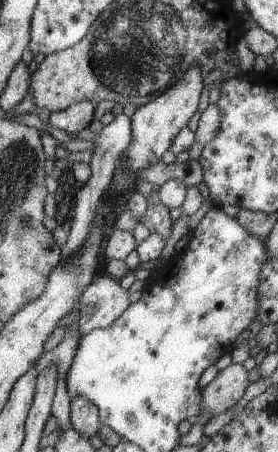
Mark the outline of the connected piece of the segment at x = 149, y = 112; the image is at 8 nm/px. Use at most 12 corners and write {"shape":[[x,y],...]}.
{"shape":[[194,66],[136,109],[132,142],[105,193],[132,186],[172,148],[198,110],[204,75]]}

